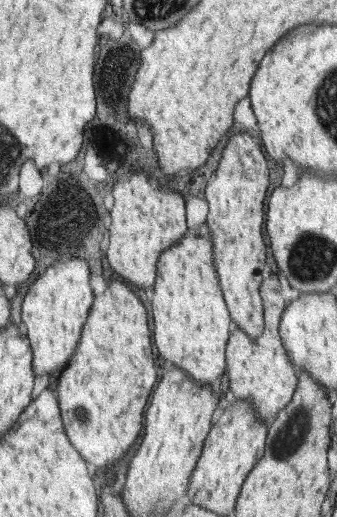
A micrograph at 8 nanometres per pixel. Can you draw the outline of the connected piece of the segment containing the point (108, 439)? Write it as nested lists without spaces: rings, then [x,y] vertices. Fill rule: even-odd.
[[[119,280],[109,281],[96,297],[96,303],[89,312],[88,323],[83,324],[80,343],[70,363],[62,370],[57,385],[57,394],[64,428],[75,448],[83,454],[85,461],[95,469],[115,465],[129,447],[137,441],[143,429],[143,413],[157,381],[149,319],[143,303],[137,295]]]

